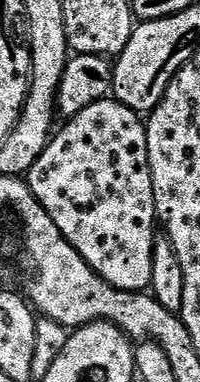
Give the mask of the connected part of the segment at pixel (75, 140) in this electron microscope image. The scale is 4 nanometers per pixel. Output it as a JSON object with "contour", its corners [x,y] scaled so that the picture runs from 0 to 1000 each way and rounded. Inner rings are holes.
{"contour":[[[535,254],[440,275],[420,285],[365,293],[345,309],[350,314],[310,335],[295,330],[255,351],[220,401],[200,401],[200,411],[130,450],[120,461],[130,482],[160,495],[180,526],[200,526],[200,537],[220,537],[240,568],[260,568],[260,579],[280,579],[280,599],[300,599],[315,620],[370,644],[380,662],[400,662],[400,673],[420,673],[420,683],[490,723],[555,741],[570,751],[595,751],[610,762],[725,764],[760,736],[760,662],[770,660],[780,623],[770,592],[785,597],[800,576],[780,547],[770,487],[760,484],[760,442],[740,432],[740,359],[730,356],[730,327],[715,304],[695,293],[665,291],[660,283],[630,280],[615,270],[595,270],[585,259]]]}

